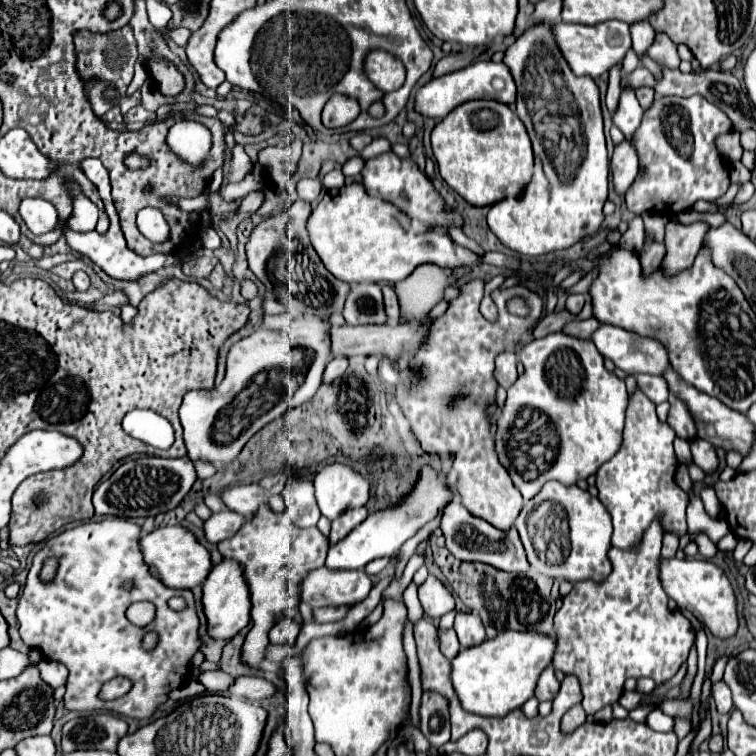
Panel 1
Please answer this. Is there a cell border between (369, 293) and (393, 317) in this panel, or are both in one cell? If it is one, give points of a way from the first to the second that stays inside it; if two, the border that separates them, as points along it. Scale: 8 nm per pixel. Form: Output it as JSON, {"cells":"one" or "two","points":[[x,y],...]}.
{"cells":"two","points":[[381,285],[387,323]]}

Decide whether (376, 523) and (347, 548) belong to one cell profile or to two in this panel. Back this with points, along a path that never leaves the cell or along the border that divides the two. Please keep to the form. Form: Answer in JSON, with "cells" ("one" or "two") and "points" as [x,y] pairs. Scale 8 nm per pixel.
{"cells":"one","points":[[362,535]]}

